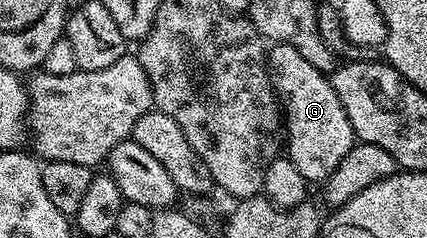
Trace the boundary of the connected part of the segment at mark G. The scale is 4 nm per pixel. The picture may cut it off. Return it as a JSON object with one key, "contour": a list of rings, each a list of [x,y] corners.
{"contour":[[[271,43],[267,52],[267,71],[271,74],[271,85],[275,94],[281,100],[282,110],[285,112],[285,155],[297,165],[301,177],[305,177],[308,184],[322,184],[341,165],[341,157],[349,153],[349,149],[357,142],[353,129],[349,125],[349,117],[345,117],[345,109],[333,89],[330,78],[324,72],[313,69],[291,43]]]}

